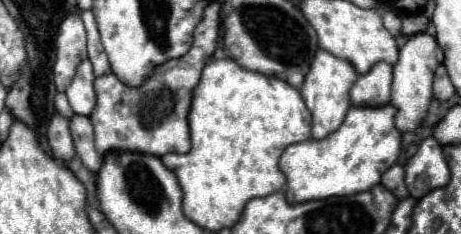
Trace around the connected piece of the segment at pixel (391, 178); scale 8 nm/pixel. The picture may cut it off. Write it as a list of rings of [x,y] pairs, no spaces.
[[[393,165],[389,171],[385,171],[385,175],[381,177],[381,185],[385,185],[389,191],[393,191],[393,195],[397,195],[397,199],[405,199],[409,195],[409,191],[405,187],[405,171],[401,165]]]

